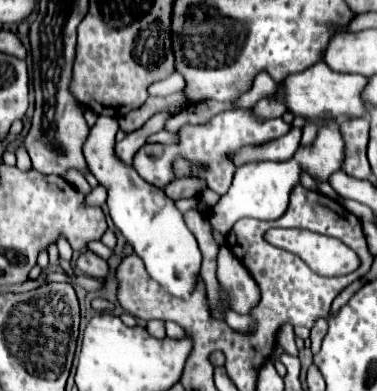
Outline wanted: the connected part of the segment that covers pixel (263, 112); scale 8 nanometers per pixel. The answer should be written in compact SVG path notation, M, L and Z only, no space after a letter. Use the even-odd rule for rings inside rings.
M258 100L256 106L252 108L252 114L258 120L270 120L270 118L278 118L286 112L286 106L282 104L282 100Z

